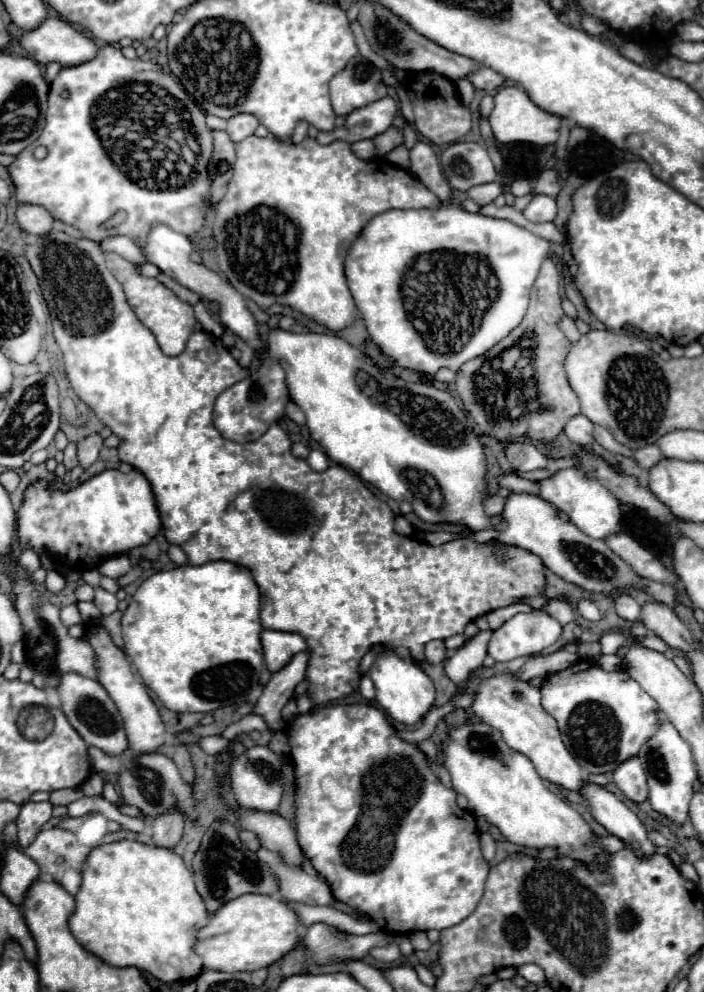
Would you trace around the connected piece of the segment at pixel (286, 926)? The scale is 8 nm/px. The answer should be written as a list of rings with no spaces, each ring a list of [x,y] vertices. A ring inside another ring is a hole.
[[[247,894],[227,902],[209,924],[199,930],[195,952],[203,958],[203,968],[219,972],[259,970],[275,964],[299,944],[301,920],[295,910],[277,896]]]

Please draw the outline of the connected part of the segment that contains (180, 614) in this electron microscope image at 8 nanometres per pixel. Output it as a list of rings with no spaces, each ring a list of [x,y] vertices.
[[[207,562],[203,566],[177,566],[173,570],[165,570],[165,572],[155,572],[153,576],[149,576],[133,594],[129,608],[123,612],[121,618],[121,632],[123,632],[123,642],[125,642],[125,654],[129,656],[129,660],[133,662],[137,674],[141,676],[143,684],[155,692],[155,696],[163,702],[163,706],[167,706],[173,712],[213,712],[221,706],[231,706],[231,704],[239,704],[247,698],[247,694],[251,692],[251,688],[257,684],[261,668],[263,668],[263,648],[261,648],[261,622],[259,622],[259,588],[251,576],[251,572],[239,564],[233,562]]]

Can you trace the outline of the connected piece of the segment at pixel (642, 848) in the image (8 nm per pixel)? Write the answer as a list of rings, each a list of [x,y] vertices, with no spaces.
[[[585,784],[581,788],[581,794],[587,798],[587,806],[591,808],[593,818],[609,834],[623,840],[637,858],[645,860],[655,854],[655,844],[649,840],[647,828],[637,818],[637,814],[629,810],[619,798],[595,784]]]

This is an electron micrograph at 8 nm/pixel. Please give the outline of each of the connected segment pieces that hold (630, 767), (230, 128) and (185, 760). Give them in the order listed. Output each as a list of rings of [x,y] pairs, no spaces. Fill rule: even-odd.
[[[637,758],[625,760],[615,772],[613,780],[617,788],[635,804],[641,804],[647,800],[647,776],[643,772],[643,766],[639,764]]]
[[[237,114],[237,116],[227,120],[227,130],[225,132],[231,136],[233,142],[241,142],[247,136],[251,136],[257,126],[259,126],[259,122],[257,122],[255,116],[251,116],[251,114]]]
[[[177,744],[175,746],[175,752],[171,754],[173,762],[177,764],[181,776],[187,780],[187,782],[193,782],[195,780],[195,772],[193,772],[193,766],[191,766],[191,760],[189,760],[189,750],[185,744]]]

